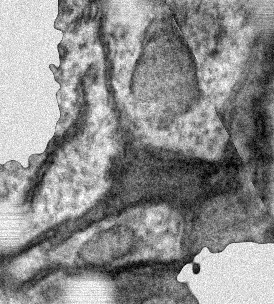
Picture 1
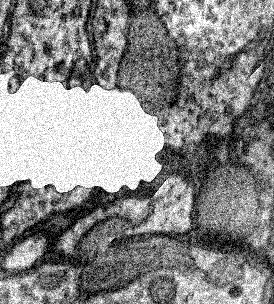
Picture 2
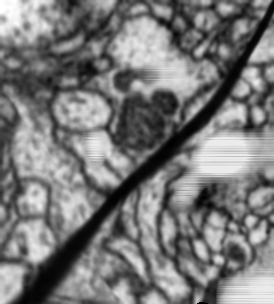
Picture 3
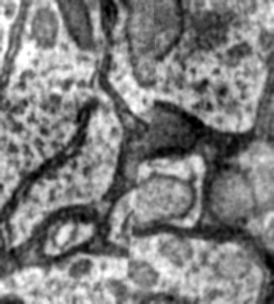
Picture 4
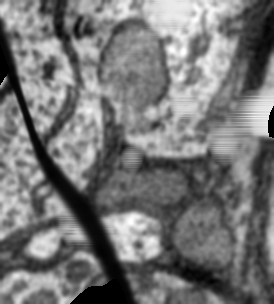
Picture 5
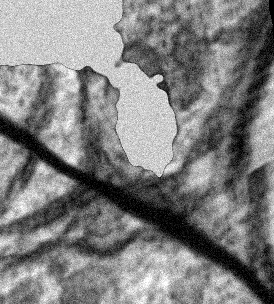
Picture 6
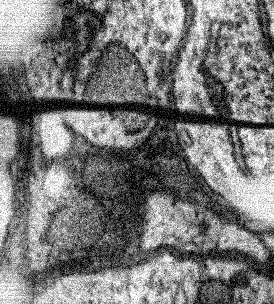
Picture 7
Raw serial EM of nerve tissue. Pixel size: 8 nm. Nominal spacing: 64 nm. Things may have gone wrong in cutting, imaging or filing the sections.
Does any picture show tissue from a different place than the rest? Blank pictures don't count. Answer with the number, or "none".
3

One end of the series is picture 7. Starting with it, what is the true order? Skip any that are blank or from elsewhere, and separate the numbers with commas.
7, 6, 5, 1, 2, 4

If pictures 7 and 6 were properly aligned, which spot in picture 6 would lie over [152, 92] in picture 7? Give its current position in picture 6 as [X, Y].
[102, 91]

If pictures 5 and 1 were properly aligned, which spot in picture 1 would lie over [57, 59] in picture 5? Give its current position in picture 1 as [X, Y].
[92, 67]

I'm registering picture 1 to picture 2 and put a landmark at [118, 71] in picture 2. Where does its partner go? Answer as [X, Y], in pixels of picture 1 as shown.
[133, 75]

